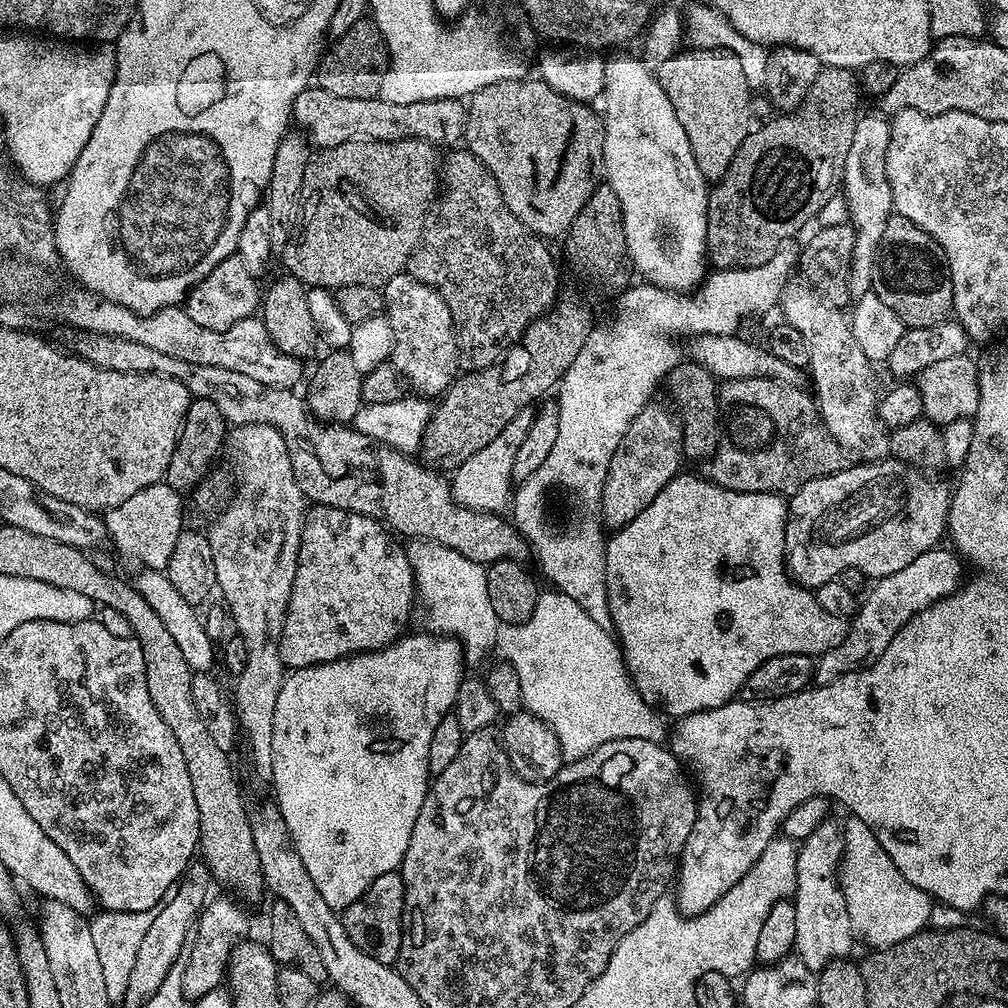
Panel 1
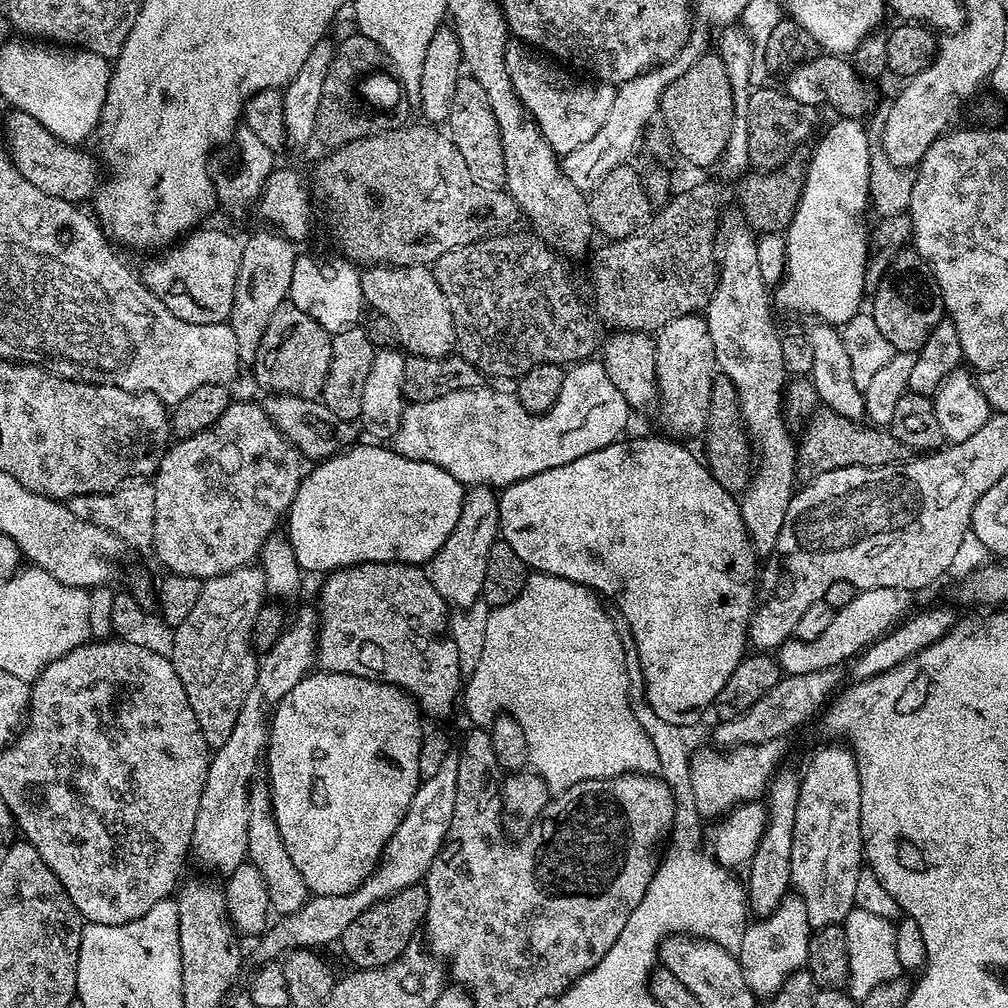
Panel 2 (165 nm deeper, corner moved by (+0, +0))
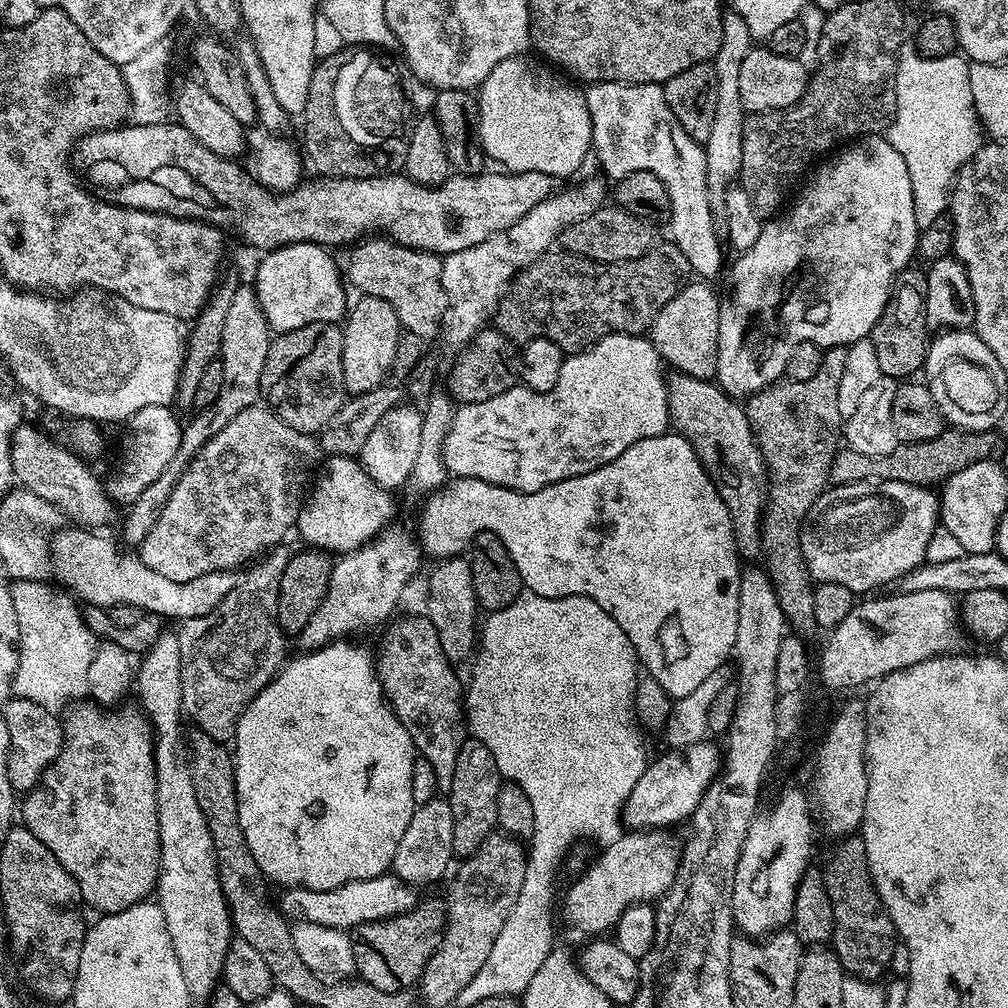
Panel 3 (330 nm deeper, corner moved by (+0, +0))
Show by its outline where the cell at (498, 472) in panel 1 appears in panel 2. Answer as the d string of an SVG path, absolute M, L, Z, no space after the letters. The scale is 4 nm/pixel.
M488 486L473 487L465 495L462 514L450 538L442 542L438 554L426 568L434 590L442 594L445 604L463 610L481 599L482 582L486 578L486 558L490 558L490 546L494 546L499 536L500 502L497 493Z

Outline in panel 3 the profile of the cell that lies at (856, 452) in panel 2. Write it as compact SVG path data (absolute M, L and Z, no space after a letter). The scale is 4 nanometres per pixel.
M948 426L943 432L939 432L926 442L897 443L896 449L888 456L867 456L866 454L858 454L852 448L845 447L843 450L837 451L832 463L830 480L833 485L852 484L856 480L875 478L877 480L897 480L898 482L936 486L950 479L954 474L958 474L958 470L966 470L966 466L974 466L974 462L989 459L997 451L996 435L995 431L975 432L974 430L962 430Z

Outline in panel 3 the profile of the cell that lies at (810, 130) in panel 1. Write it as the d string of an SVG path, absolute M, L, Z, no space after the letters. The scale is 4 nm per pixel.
M671 242L657 243L642 258L617 264L599 264L587 260L585 256L552 250L534 261L529 268L517 272L516 279L510 285L510 291L501 300L500 307L495 312L494 324L513 345L523 346L535 336L541 336L554 342L566 354L575 354L592 347L604 336L613 336L615 332L627 336L647 333L658 310L662 310L662 306L666 306L666 302L670 302L670 298L678 294L678 290L684 287L689 276L686 254L682 254L680 247Z

